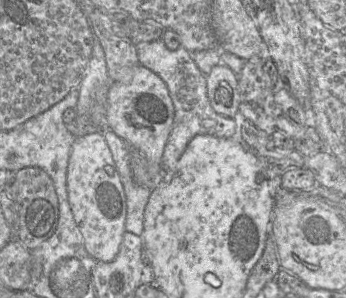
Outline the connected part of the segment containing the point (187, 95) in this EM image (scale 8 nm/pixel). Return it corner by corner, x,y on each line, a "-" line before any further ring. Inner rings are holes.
162,39
142,42
136,45
139,64
152,70
166,84
175,109
175,118
164,148
161,167
172,171
189,142
196,135
212,135
219,138
232,138
235,130
235,119
218,114
211,106
207,96
206,75
192,59
192,54
180,46
176,50
166,47

